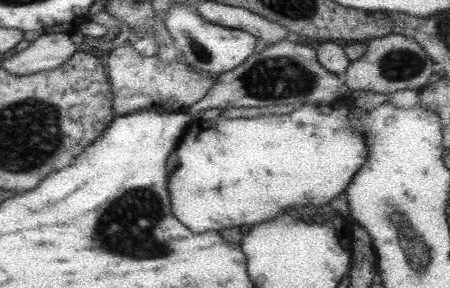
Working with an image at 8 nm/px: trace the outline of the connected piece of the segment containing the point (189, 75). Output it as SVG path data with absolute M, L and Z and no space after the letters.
M129 46L115 48L108 55L105 66L111 93L111 111L115 117L143 108L161 108L165 112L182 111L201 100L215 82L215 78L209 76L209 73L193 70L180 58L163 62L155 55L141 56Z

